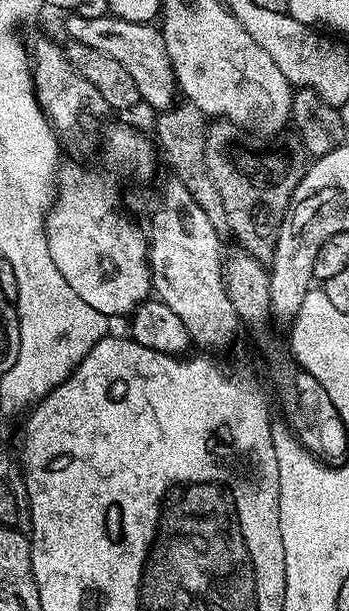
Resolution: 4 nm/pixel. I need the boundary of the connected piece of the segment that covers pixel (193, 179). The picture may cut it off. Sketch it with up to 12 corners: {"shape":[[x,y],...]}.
{"shape":[[174,103],[157,120],[172,175],[229,232],[223,198],[205,161],[207,117]]}

